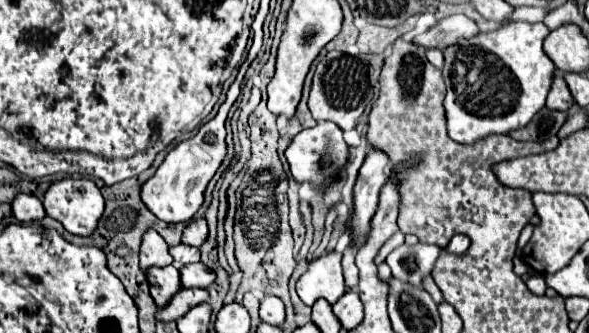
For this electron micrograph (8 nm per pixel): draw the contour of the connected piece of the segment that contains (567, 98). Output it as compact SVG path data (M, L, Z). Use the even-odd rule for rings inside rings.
M555 70L555 80L553 80L553 86L547 96L547 108L559 110L559 112L569 112L571 106L573 106L573 98L571 98L571 92L569 92L565 80L563 80L563 74L559 70Z

